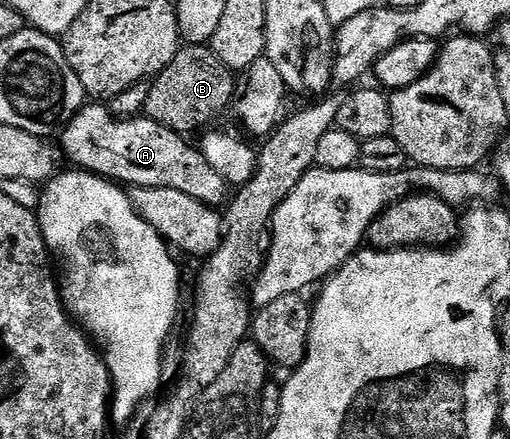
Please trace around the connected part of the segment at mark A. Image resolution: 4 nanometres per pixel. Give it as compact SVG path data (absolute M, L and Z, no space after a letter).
M86 104L73 117L59 135L59 150L62 155L70 158L74 167L87 170L91 174L98 174L101 178L108 178L110 182L120 184L125 188L175 188L175 192L183 192L187 196L195 196L203 204L214 208L226 205L227 183L211 168L207 160L201 155L196 145L188 146L186 139L177 131L159 124L155 120L144 116L136 118L118 118L108 105Z

